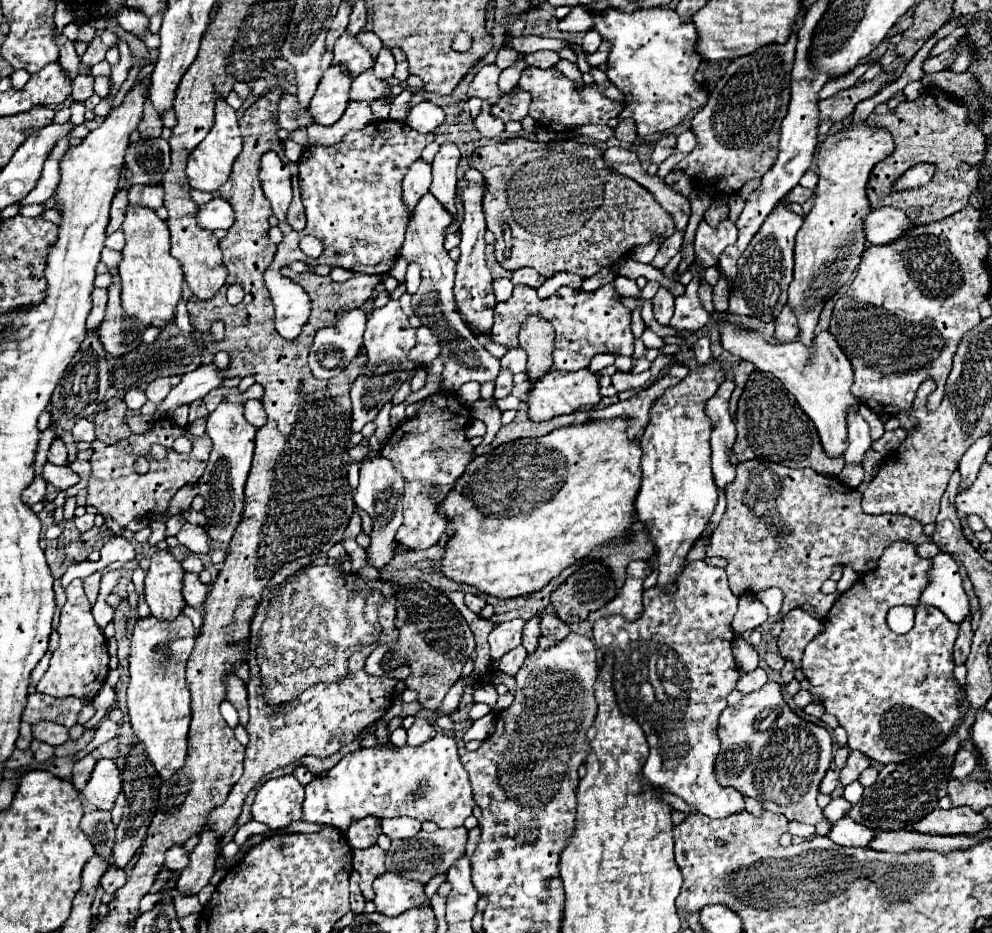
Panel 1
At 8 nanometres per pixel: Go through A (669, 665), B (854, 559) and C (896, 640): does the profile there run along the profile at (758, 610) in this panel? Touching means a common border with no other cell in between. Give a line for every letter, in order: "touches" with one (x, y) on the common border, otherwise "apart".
A: touches (734, 614)
B: touches (747, 595)
C: apart

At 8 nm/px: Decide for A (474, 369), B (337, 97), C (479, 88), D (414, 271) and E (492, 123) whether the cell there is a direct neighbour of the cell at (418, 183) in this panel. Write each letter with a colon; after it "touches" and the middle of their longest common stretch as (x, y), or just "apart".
A: touches (418, 203)
B: apart
C: apart
D: apart
E: apart

